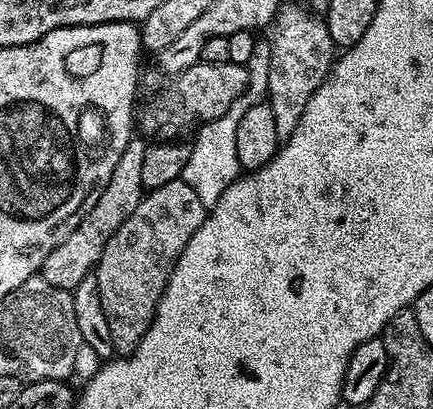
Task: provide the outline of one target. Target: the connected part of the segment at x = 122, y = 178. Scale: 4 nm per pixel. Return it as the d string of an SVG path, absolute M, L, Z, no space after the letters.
M131 138L129 145L125 145L125 153L121 153L121 161L117 161L117 166L113 169L113 177L109 177L101 197L97 197L93 209L89 209L89 213L81 221L81 225L77 225L77 229L73 229L73 233L69 233L69 237L65 237L65 241L61 241L61 245L52 249L49 257L45 257L41 274L45 281L49 281L49 285L72 292L87 274L94 272L105 245L109 245L109 237L113 237L113 233L117 233L121 221L125 221L125 217L129 217L129 213L133 213L133 209L137 209L137 205L144 197L145 188L141 181L141 164L148 145L146 138Z

